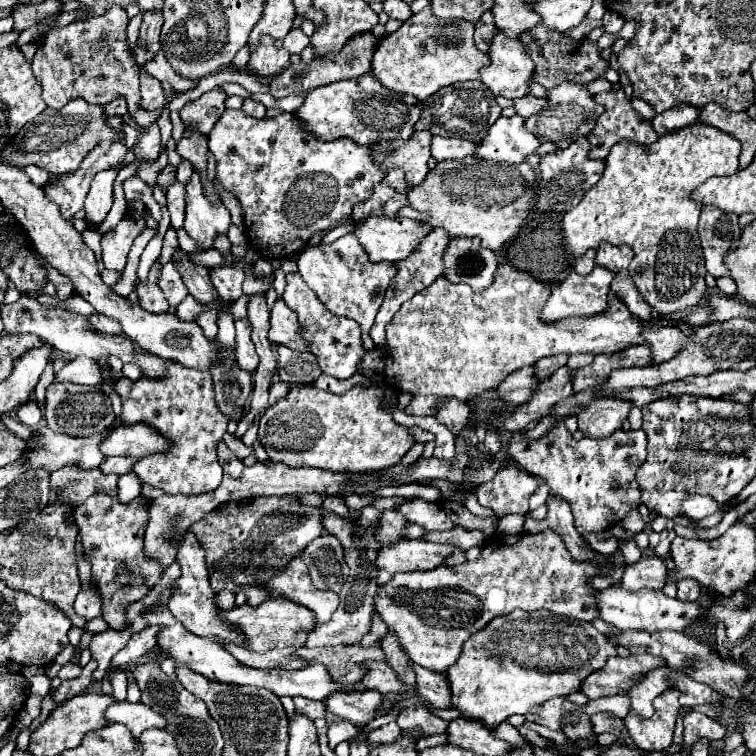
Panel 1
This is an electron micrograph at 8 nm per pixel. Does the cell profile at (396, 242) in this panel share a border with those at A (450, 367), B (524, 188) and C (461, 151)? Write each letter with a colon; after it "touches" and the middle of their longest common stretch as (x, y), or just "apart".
A: apart
B: touches (425, 225)
C: apart

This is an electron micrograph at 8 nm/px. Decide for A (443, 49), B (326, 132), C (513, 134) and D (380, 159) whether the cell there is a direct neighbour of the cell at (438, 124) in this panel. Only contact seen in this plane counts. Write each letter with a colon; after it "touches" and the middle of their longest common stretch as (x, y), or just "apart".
A: touches (431, 95)
B: touches (418, 117)
C: touches (487, 130)
D: touches (424, 130)

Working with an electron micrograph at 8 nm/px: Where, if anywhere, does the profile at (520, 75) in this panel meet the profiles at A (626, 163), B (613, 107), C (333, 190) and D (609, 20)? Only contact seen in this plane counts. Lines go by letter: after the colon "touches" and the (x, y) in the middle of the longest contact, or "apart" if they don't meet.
A: apart
B: apart
C: apart
D: apart

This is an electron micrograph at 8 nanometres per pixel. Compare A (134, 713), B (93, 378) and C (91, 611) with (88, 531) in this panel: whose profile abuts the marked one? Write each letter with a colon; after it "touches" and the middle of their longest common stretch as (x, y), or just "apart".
A: apart
B: apart
C: touches (99, 598)

